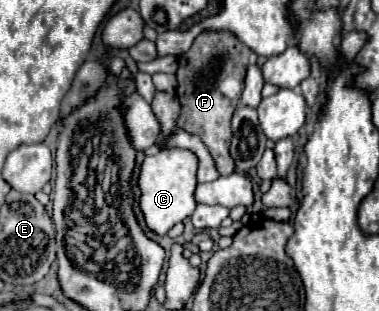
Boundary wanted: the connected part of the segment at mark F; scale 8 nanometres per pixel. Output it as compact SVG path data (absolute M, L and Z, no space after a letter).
M202 32L194 38L192 48L178 56L178 100L182 104L182 112L178 118L178 126L190 134L198 134L206 148L210 150L216 170L220 176L228 176L234 172L234 162L228 154L230 148L230 120L238 106L242 92L222 90L222 84L228 82L244 82L246 68L250 60L250 50L230 32Z

